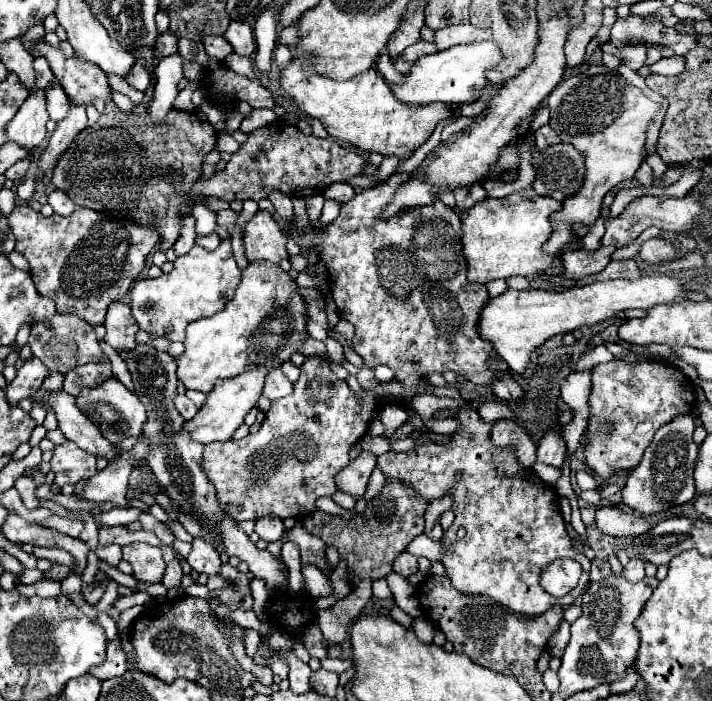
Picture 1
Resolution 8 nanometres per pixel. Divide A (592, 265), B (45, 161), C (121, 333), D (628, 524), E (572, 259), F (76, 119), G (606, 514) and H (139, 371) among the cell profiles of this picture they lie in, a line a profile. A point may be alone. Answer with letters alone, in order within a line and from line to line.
A E
B F
C
D G
H

